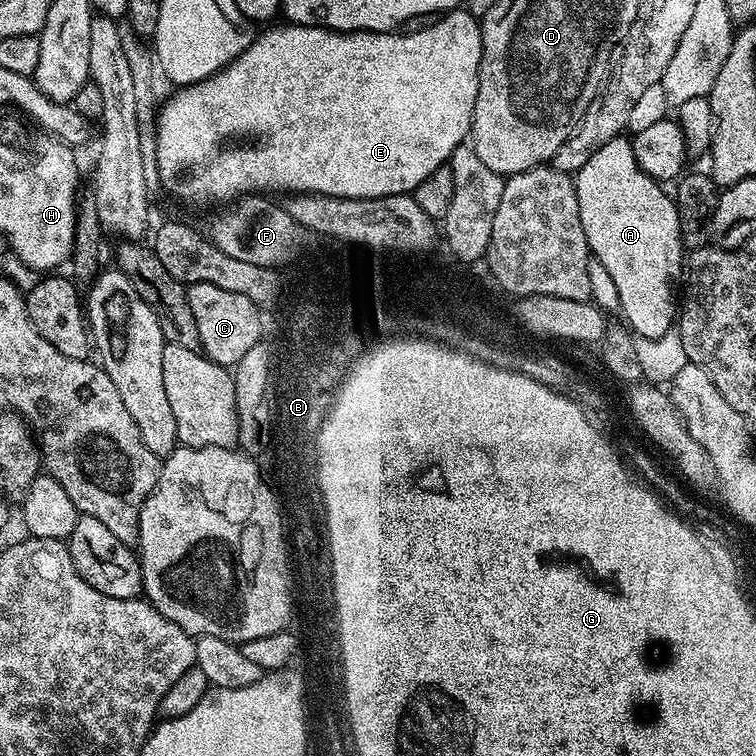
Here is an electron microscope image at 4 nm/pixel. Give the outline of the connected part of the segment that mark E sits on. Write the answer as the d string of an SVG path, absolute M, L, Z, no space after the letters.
M453 10L453 11L451 11L451 12L446 12L446 13L443 13L443 15L441 15L441 16L440 16L440 17L439 17L439 18L438 18L438 19L436 19L436 20L435 20L435 22L433 22L433 24L432 24L432 25L430 25L430 27L428 27L428 28L423 28L423 29L422 29L422 30L418 30L418 31L417 31L417 32L405 32L405 31L403 31L403 30L393 30L393 31L391 31L391 32L334 32L334 31L332 31L332 29L330 29L330 28L322 28L322 27L318 27L318 28L312 28L312 27L311 27L311 26L309 26L309 25L308 25L308 24L289 24L289 23L287 23L287 22L284 22L284 23L281 23L281 25L282 25L282 26L281 26L281 28L272 28L272 27L276 27L276 26L268 26L268 27L265 27L265 28L268 28L268 29L266 29L266 30L265 30L265 32L264 32L264 33L262 33L262 34L261 34L261 36L260 36L260 33L259 33L259 35L257 35L257 36L256 36L256 37L255 37L255 39L253 39L253 41L252 41L252 45L251 45L251 46L249 46L249 47L248 47L248 48L247 48L247 49L246 49L246 50L242 50L242 54L238 54L238 58L234 58L234 59L233 59L233 60L231 60L231 61L230 61L230 62L229 62L229 64L227 64L227 65L226 65L226 67L225 67L225 68L221 68L221 69L220 69L220 71L219 71L219 72L216 72L216 73L214 73L214 74L213 74L213 75L212 75L212 76L207 76L207 77L206 77L206 79L204 79L204 80L203 80L203 81L202 81L202 82L198 82L198 83L197 83L197 84L186 84L186 85L183 85L183 87L181 87L181 88L180 88L180 89L179 89L179 90L176 90L176 91L173 91L173 92L176 92L176 93L174 93L174 94L173 94L173 96L172 96L172 97L170 97L170 98L169 98L169 100L168 100L168 101L166 101L166 102L165 102L165 104L164 104L164 109L162 109L162 107L161 107L161 108L160 108L160 109L159 109L159 112L158 112L158 115L157 115L157 116L156 116L156 117L155 117L155 133L156 133L156 163L155 163L155 165L154 165L154 172L155 172L155 175L156 175L156 172L157 172L157 174L158 174L158 175L160 175L160 180L161 180L161 182L162 182L162 183L164 183L164 188L165 188L165 190L166 190L166 191L168 191L168 192L173 192L173 194L174 194L174 195L176 195L176 196L177 196L177 198L178 198L178 199L180 199L180 200L185 200L185 202L186 202L186 203L188 203L188 204L208 204L208 203L210 203L210 202L211 202L211 200L232 200L232 199L233 199L233 200L232 200L232 201L235 201L235 200L236 200L236 199L237 199L237 198L243 198L243 197L245 197L245 196L247 196L247 195L249 195L249 194L272 194L272 193L268 193L268 192L284 192L284 193L283 193L283 194L315 194L315 195L317 195L317 196L333 196L333 197L334 197L334 198L350 198L350 199L351 199L351 200L365 200L365 199L366 199L366 198L382 198L382 197L383 197L383 196L393 196L393 195L394 195L394 194L404 194L404 193L409 193L409 194L412 194L412 193L415 193L415 190L416 190L416 188L417 188L417 187L418 187L418 185L419 185L419 184L420 184L420 183L421 183L421 182L422 182L422 178L426 178L426 177L427 177L427 176L429 176L429 175L430 175L430 174L434 174L434 170L438 170L438 169L439 169L439 168L441 168L441 166L444 166L444 165L447 165L447 164L448 164L448 163L449 163L449 161L451 161L451 158L452 158L452 155L453 155L453 154L454 154L454 150L455 150L455 149L456 149L456 148L459 148L459 147L461 147L461 145L463 145L463 144L464 144L464 143L465 143L465 141L467 141L467 140L468 140L468 139L469 139L469 136L470 136L470 133L471 133L471 130L472 130L472 115L473 115L473 114L474 114L474 102L475 102L475 101L476 101L476 99L477 99L477 98L478 98L478 78L479 78L479 77L480 77L480 63L481 63L481 62L482 62L482 30L481 30L481 29L480 29L480 20L479 20L479 19L477 19L477 17L475 17L475 16L471 16L471 14L470 14L470 13L468 13L468 12L467 12L467 10Z

